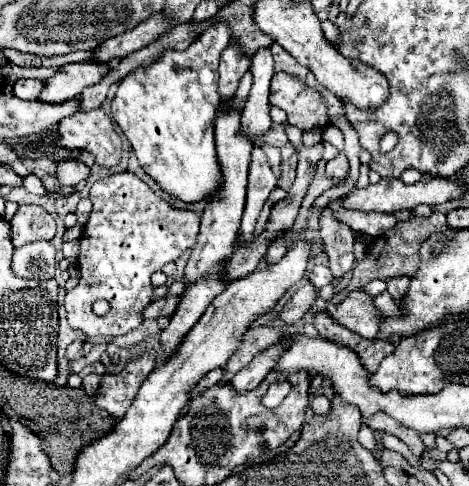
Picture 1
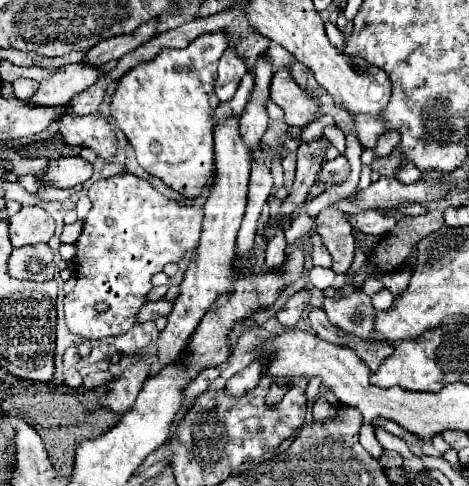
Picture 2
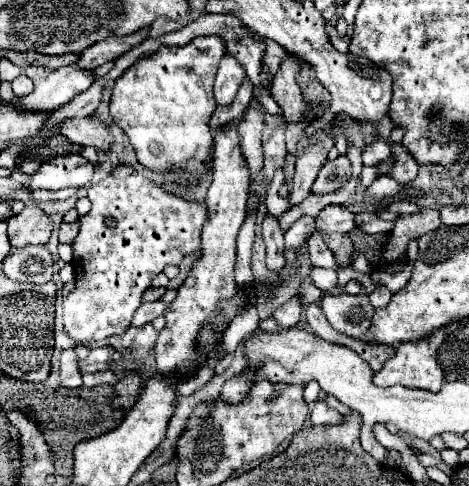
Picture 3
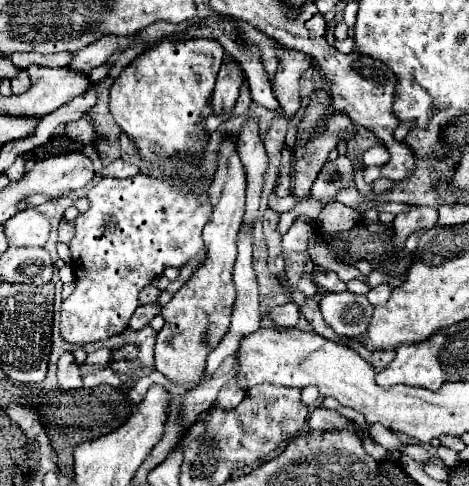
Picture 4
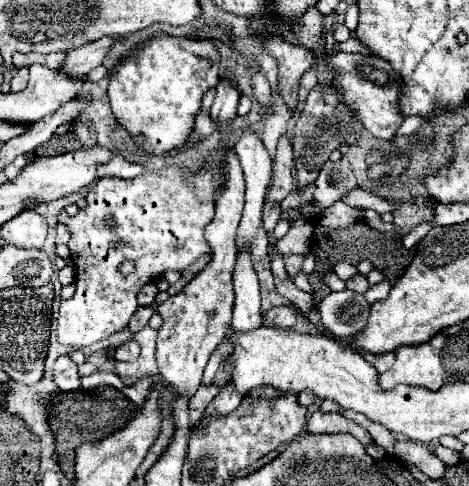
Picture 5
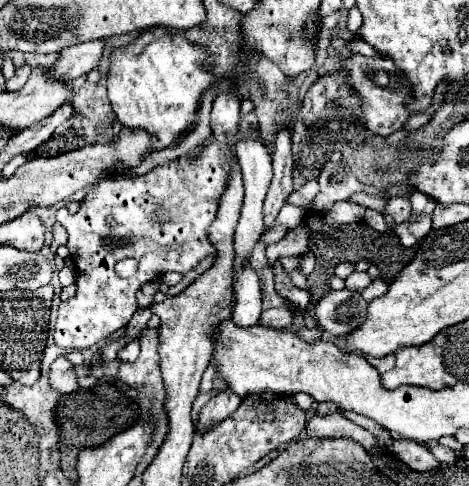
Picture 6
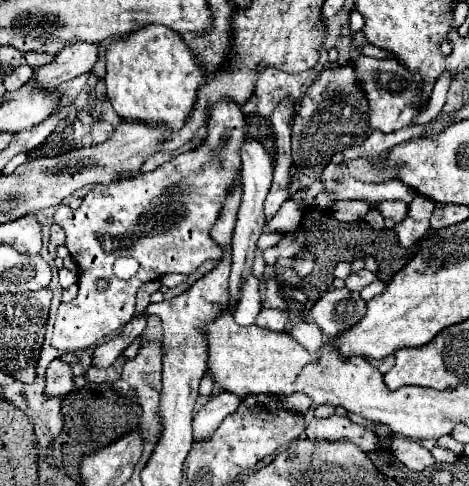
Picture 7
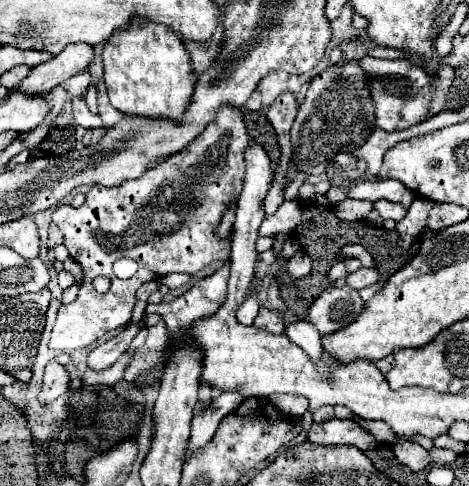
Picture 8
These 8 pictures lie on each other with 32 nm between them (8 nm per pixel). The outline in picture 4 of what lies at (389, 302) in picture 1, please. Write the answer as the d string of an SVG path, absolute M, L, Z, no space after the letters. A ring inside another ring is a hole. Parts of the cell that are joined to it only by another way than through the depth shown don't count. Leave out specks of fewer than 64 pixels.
M383 283L376 286L376 288L370 288L370 292L366 294L366 298L368 298L368 302L372 306L378 306L378 304L384 304L390 298L391 292L392 289L389 285Z

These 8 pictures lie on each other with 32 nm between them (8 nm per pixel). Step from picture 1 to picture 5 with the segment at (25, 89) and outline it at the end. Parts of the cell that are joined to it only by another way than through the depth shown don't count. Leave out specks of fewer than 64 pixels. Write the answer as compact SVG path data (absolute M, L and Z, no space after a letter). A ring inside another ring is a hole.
M18 68L14 78L10 80L10 90L20 92L26 86L26 82L28 82L28 68Z

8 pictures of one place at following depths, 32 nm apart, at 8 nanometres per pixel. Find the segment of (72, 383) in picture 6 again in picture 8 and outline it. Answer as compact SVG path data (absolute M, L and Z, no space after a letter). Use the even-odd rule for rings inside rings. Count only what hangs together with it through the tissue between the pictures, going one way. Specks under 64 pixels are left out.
M50 362L44 370L44 380L38 392L38 402L48 404L60 398L68 390L68 382L70 382L70 376L66 374L64 366L60 366L58 362Z

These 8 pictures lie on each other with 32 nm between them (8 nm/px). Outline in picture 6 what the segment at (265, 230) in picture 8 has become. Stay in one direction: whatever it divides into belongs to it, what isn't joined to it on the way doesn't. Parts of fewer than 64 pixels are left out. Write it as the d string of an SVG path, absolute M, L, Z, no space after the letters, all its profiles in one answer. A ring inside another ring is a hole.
M286 202L286 204L282 206L282 210L280 210L280 214L276 216L274 226L286 226L288 230L292 230L292 228L296 228L296 226L300 224L300 220L304 218L304 214L306 214L304 210L300 210L298 206Z

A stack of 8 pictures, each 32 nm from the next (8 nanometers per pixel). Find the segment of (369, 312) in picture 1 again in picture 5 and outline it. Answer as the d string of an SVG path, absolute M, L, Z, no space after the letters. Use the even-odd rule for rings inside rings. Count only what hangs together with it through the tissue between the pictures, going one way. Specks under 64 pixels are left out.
M352 290L330 292L316 308L322 326L334 338L350 338L360 328L364 328L370 304L362 294Z

